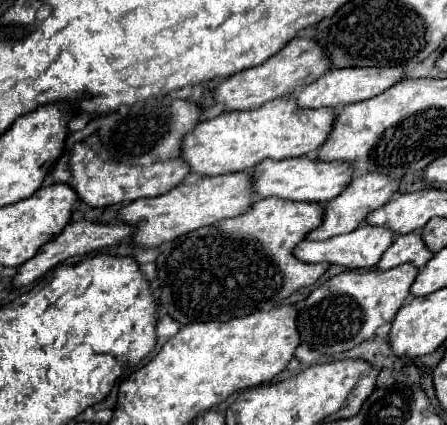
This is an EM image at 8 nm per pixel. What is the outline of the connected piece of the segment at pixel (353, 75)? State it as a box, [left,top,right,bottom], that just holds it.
[296,68,404,108]

